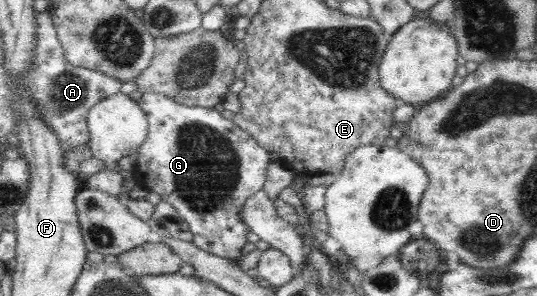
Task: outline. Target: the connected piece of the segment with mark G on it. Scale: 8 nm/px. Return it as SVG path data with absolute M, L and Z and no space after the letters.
M157 92L143 93L139 100L139 104L141 105L142 110L149 116L149 136L145 141L145 144L142 144L142 147L140 147L134 178L149 192L158 194L161 197L161 201L170 204L178 211L180 216L189 224L193 234L193 239L191 241L194 244L197 244L202 250L229 258L231 261L237 261L240 252L242 252L242 248L248 244L248 236L246 236L246 234L251 231L251 228L245 223L245 220L241 219L242 210L244 210L248 200L253 199L254 195L257 195L259 191L265 189L265 182L268 180L269 167L273 161L270 157L271 153L258 144L256 138L254 138L252 134L246 132L246 129L242 129L240 126L236 125L233 119L229 120L228 118L224 118L218 110L200 107L196 104L179 103L178 101L172 100L170 97Z

